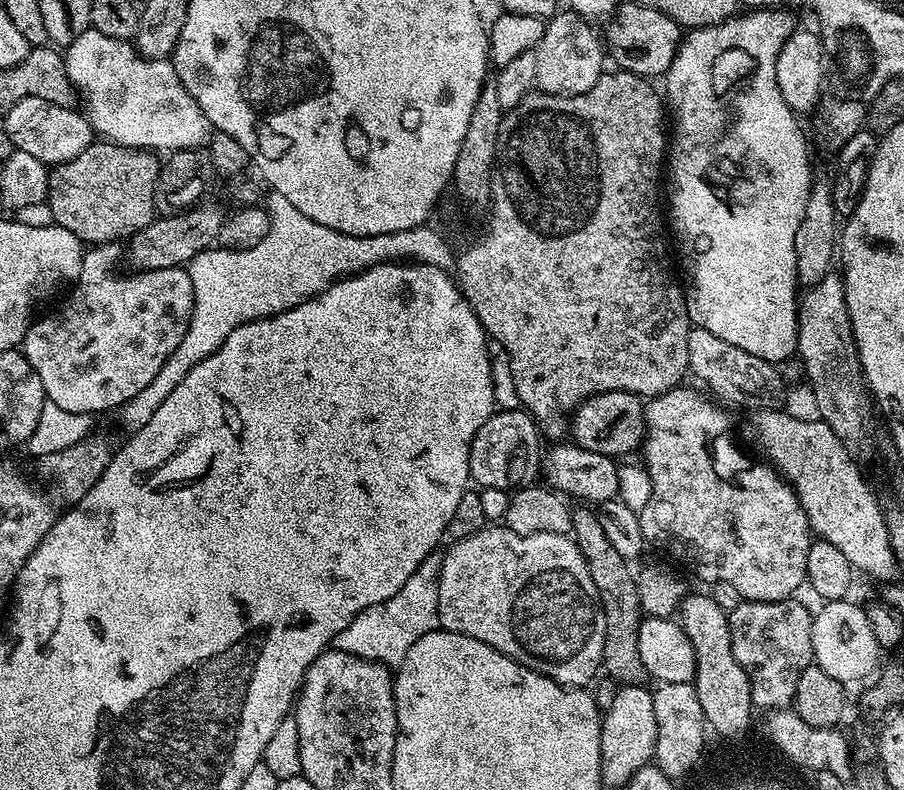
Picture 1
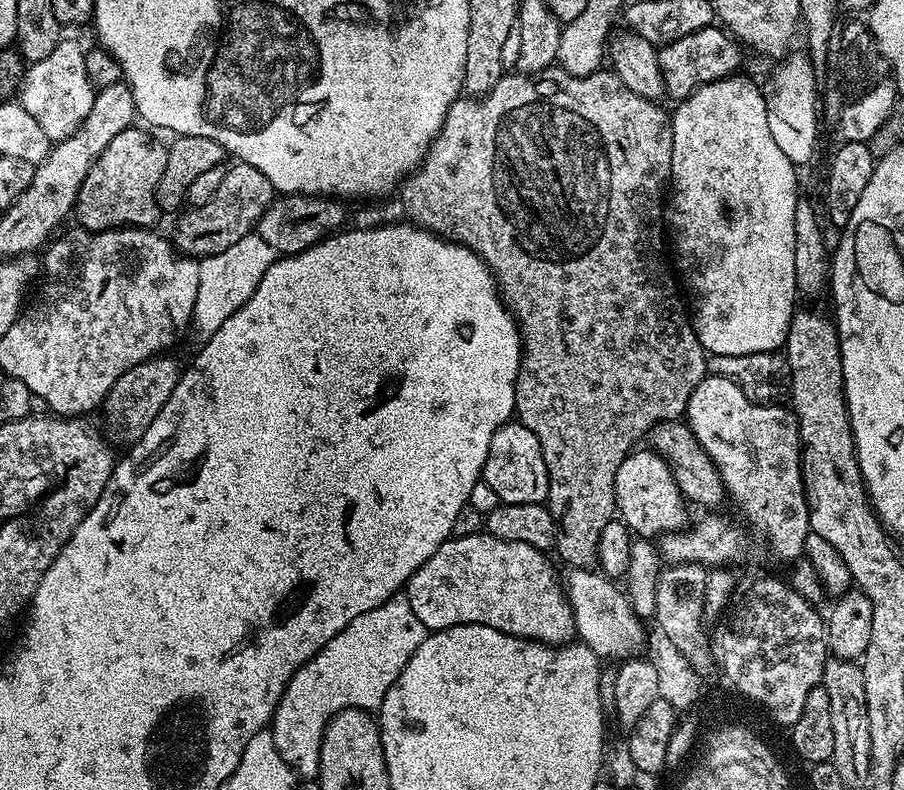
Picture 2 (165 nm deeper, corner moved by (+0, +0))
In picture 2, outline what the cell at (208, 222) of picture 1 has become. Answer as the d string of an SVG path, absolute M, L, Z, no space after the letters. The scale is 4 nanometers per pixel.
M236 162L233 165L227 169L222 184L210 202L189 207L179 213L180 221L176 224L176 240L174 239L177 252L193 258L203 258L226 250L226 246L234 246L238 238L250 235L272 204L274 189L270 178L266 178L262 170L254 170L254 166L249 164Z

